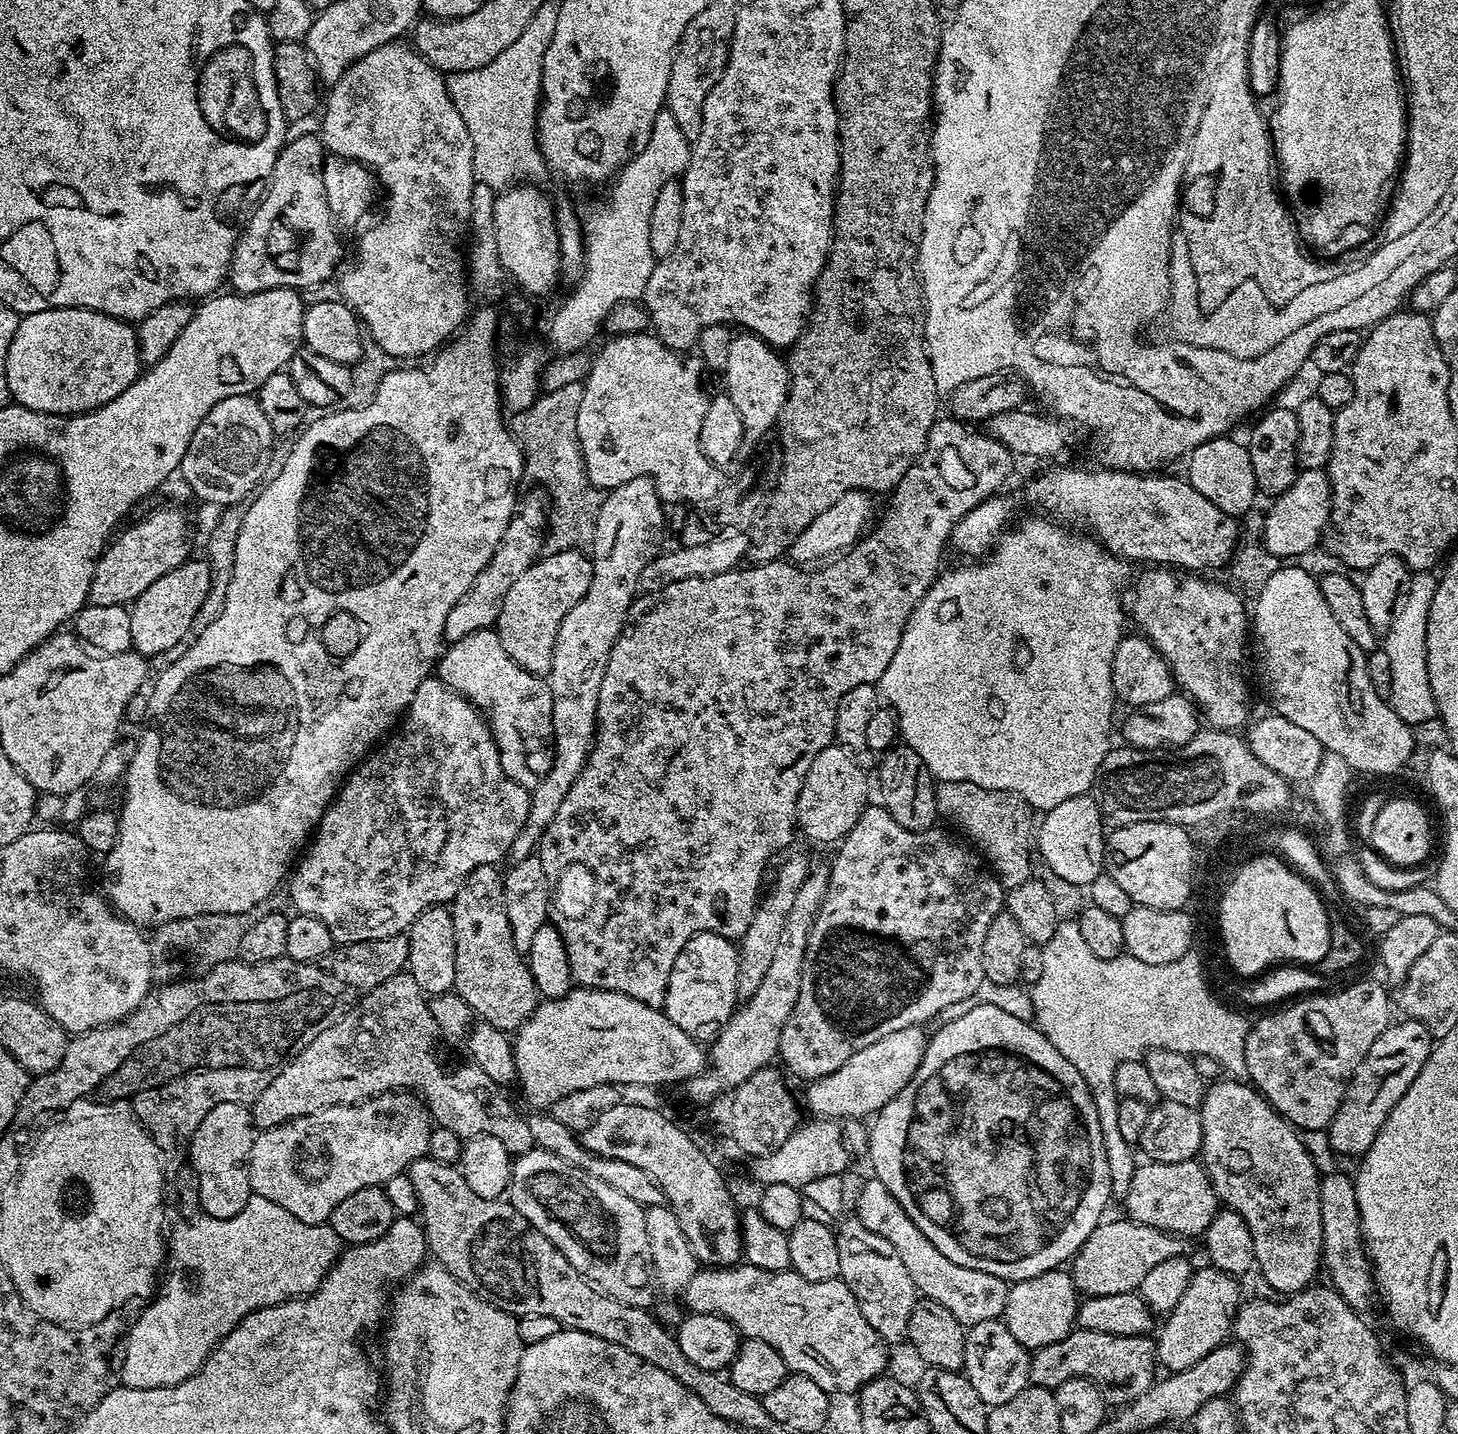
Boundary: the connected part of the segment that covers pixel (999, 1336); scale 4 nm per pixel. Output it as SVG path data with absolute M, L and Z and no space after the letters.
M1003 1319L990 1322L978 1322L965 1331L966 1358L962 1369L964 1376L974 1386L978 1398L989 1408L998 1406L1002 1402L1010 1402L1014 1394L1029 1387L1031 1355L1029 1349L1024 1348L1014 1334L1006 1327Z

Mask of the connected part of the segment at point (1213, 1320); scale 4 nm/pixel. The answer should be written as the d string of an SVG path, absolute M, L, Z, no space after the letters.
M1211 1266L1197 1267L1190 1278L1190 1286L1186 1286L1186 1294L1182 1294L1182 1298L1178 1302L1178 1306L1174 1306L1174 1310L1167 1313L1164 1325L1160 1328L1160 1337L1155 1337L1155 1359L1158 1361L1159 1367L1167 1370L1169 1373L1181 1372L1190 1366L1194 1366L1198 1362L1202 1362L1206 1358L1206 1354L1210 1354L1219 1344L1225 1343L1225 1340L1232 1332L1232 1321L1236 1319L1236 1309L1241 1303L1240 1296L1241 1281L1234 1276L1227 1276L1222 1270Z

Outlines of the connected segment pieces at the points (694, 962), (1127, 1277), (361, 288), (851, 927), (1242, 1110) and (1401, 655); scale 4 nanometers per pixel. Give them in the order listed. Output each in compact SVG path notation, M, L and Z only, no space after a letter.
M703 932L690 938L682 954L678 954L674 970L670 970L670 982L662 1009L670 1022L674 1022L678 1030L686 1030L690 1038L701 1042L715 1040L738 1007L738 962L737 945L726 937Z
M1127 1218L1105 1219L1072 1257L1070 1275L1076 1283L1077 1293L1085 1297L1134 1292L1139 1289L1142 1278L1154 1270L1154 1266L1166 1262L1166 1258L1188 1256L1188 1244L1185 1237L1163 1232L1154 1226L1137 1224Z
M393 42L386 46L378 46L378 50L370 50L370 54L363 56L358 62L354 62L338 78L338 82L331 85L329 94L322 104L322 119L319 135L324 141L325 149L332 152L344 162L363 164L380 179L384 187L384 213L377 224L372 224L360 236L356 244L356 261L345 267L339 273L340 292L344 303L352 307L352 311L360 318L360 323L366 329L367 335L388 356L424 356L435 353L441 346L449 343L461 331L462 325L469 319L468 296L470 288L466 283L466 237L470 232L472 218L472 195L477 184L474 174L474 146L470 138L470 130L466 130L466 122L462 122L462 114L454 106L454 102L448 93L448 82L445 73L439 72L430 62L421 58L420 53L408 42Z
M869 806L858 818L858 822L854 822L854 826L845 834L844 839L839 841L835 849L836 858L832 864L830 863L828 893L822 902L820 912L816 915L810 932L810 942L806 944L806 962L802 966L802 990L798 990L798 1002L794 1002L794 1010L790 1010L786 1026L782 1026L780 1039L779 1059L784 1059L785 1066L794 1075L801 1076L804 1082L826 1078L826 1074L834 1074L838 1066L845 1064L849 1058L854 1058L858 1050L866 1050L866 1046L878 1042L878 1038L886 1038L886 1034L894 1034L898 1030L927 1025L927 1020L934 1019L943 1008L952 1008L960 1003L963 1005L973 999L971 996L980 987L985 987L982 942L986 942L986 930L990 930L990 922L994 922L996 915L1005 907L1006 889L996 879L996 873L988 867L979 852L951 831L948 832L943 832L940 826L930 827L924 832L906 830L906 826L900 826L883 806Z
M1221 1078L1209 1083L1199 1109L1202 1118L1202 1146L1199 1159L1208 1172L1223 1207L1242 1214L1254 1238L1255 1267L1276 1294L1301 1292L1313 1283L1316 1271L1322 1268L1322 1202L1320 1177L1314 1158L1306 1150L1303 1135L1284 1119L1272 1104L1256 1091L1251 1083L1240 1078Z
M1426 571L1417 572L1411 577L1394 622L1382 640L1383 651L1390 654L1392 671L1390 703L1394 711L1409 726L1424 724L1427 720L1435 721L1438 716L1434 694L1430 690L1430 674L1426 658L1426 626L1430 614L1430 602L1434 598L1438 583L1437 577L1432 575L1431 571Z

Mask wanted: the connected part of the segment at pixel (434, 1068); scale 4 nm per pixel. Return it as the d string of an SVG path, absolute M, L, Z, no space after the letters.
M407 970L394 974L387 978L381 985L374 987L366 993L348 1012L344 1013L342 1018L338 1018L338 1022L334 1022L334 1026L330 1026L326 1030L322 1030L322 1034L318 1034L318 1038L314 1038L314 1042L310 1042L310 1046L306 1046L306 1050L302 1050L297 1056L292 1057L288 1061L288 1065L281 1070L278 1078L274 1078L274 1082L270 1082L270 1086L266 1086L266 1090L262 1090L262 1094L258 1094L256 1101L251 1104L250 1111L252 1113L252 1122L257 1129L273 1128L282 1122L292 1120L295 1116L305 1116L306 1114L314 1114L320 1108L329 1108L335 1104L360 1104L364 1100L370 1100L373 1096L380 1096L383 1092L399 1092L401 1090L411 1090L415 1095L419 1096L428 1106L428 1111L435 1123L442 1127L448 1127L454 1134L461 1138L471 1138L473 1136L490 1135L498 1138L499 1141L506 1146L506 1150L511 1152L513 1157L522 1155L524 1152L530 1151L535 1145L535 1140L527 1125L527 1115L520 1113L510 1101L504 1097L505 1089L501 1085L496 1084L490 1078L490 1074L486 1074L486 1070L482 1070L474 1063L464 1062L461 1068L456 1068L453 1072L444 1072L444 1068L440 1065L440 1060L434 1053L428 1049L428 1036L436 1036L438 1032L432 1012L428 1008L428 1000L424 995L424 991L418 986L418 982L414 982L414 978Z

